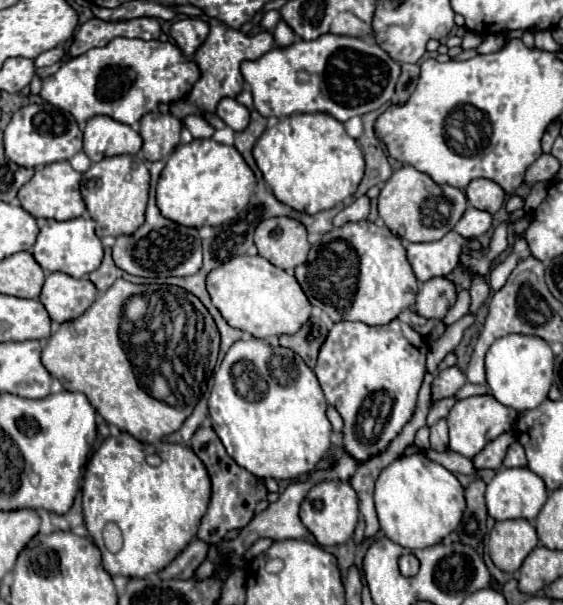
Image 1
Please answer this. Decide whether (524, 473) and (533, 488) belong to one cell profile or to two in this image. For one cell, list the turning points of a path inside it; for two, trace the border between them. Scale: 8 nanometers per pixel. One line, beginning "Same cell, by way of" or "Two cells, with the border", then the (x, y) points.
Same cell, by way of (530, 481)

